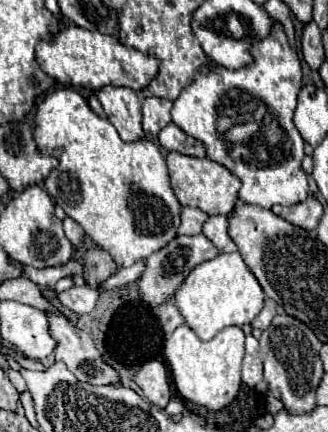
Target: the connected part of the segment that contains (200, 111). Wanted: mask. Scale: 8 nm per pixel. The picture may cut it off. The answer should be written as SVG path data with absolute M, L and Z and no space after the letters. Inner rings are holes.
M275 23L275 29L267 39L253 45L251 53L255 57L255 63L251 67L229 71L217 63L211 63L211 67L207 65L195 71L193 83L185 87L175 99L175 105L171 109L173 123L187 135L203 141L207 147L207 157L221 163L241 179L243 185L239 189L239 199L263 209L271 209L273 205L295 205L309 195L309 183L302 167L305 141L293 125L293 113L301 89L299 57L289 47L285 31L279 23Z

